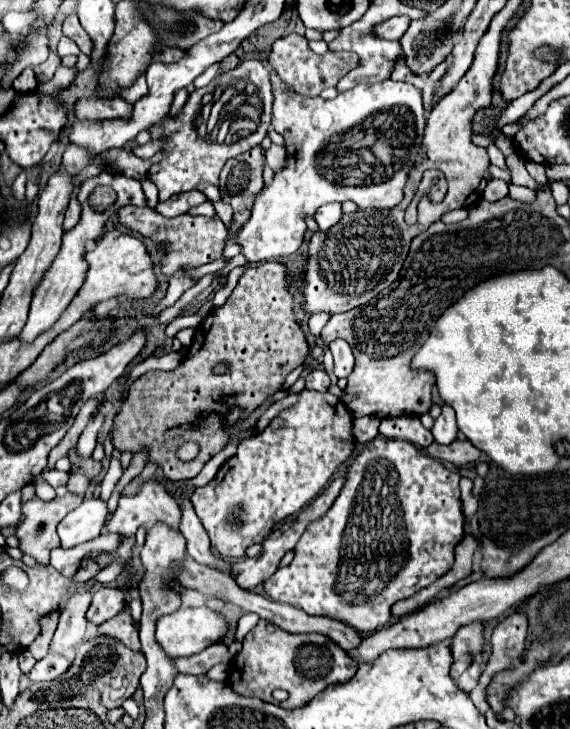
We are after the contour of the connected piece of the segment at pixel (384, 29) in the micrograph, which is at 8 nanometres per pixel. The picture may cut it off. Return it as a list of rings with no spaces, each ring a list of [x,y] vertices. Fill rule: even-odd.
[[[394,16],[390,20],[386,20],[382,26],[376,28],[378,36],[386,38],[386,40],[400,40],[404,36],[404,32],[410,26],[410,18],[408,16]]]

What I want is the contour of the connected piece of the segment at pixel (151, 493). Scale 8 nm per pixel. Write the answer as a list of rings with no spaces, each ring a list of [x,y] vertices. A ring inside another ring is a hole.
[[[152,476],[146,480],[134,496],[122,496],[118,508],[108,522],[108,532],[118,532],[124,536],[134,536],[142,526],[150,530],[156,522],[170,524],[172,528],[180,526],[180,508],[176,500],[168,494],[166,484]]]

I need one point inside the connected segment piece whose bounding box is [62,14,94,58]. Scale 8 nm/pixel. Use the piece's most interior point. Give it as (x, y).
(72, 29)

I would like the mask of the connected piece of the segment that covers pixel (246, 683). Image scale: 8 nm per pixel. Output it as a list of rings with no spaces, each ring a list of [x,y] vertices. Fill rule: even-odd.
[[[258,620],[258,624],[246,634],[244,648],[232,660],[230,686],[250,698],[260,698],[264,702],[278,704],[282,708],[302,708],[316,694],[320,694],[330,684],[340,684],[350,680],[358,670],[358,662],[348,656],[338,644],[334,644],[324,634],[292,634],[268,620]],[[284,688],[290,698],[278,702],[272,698],[272,690]]]

